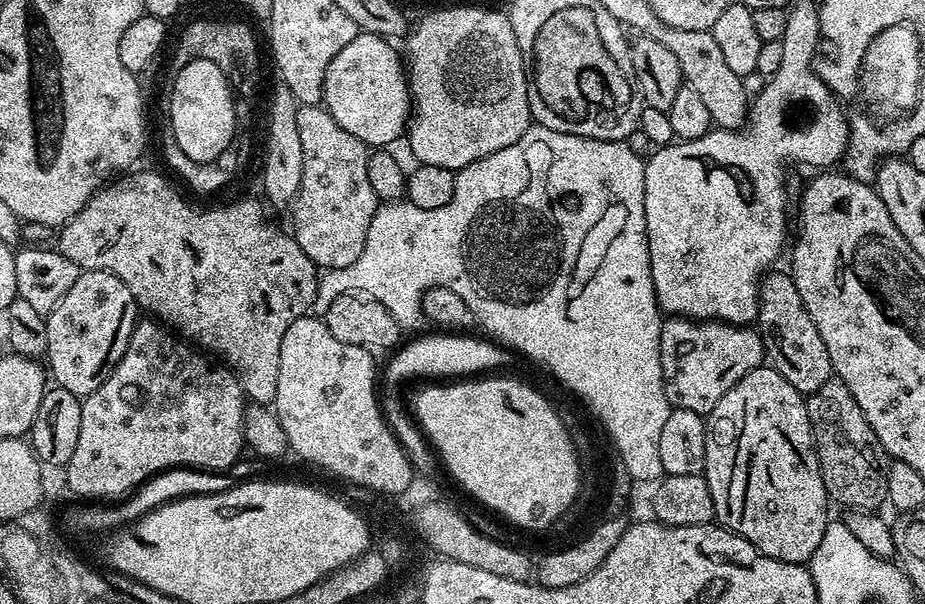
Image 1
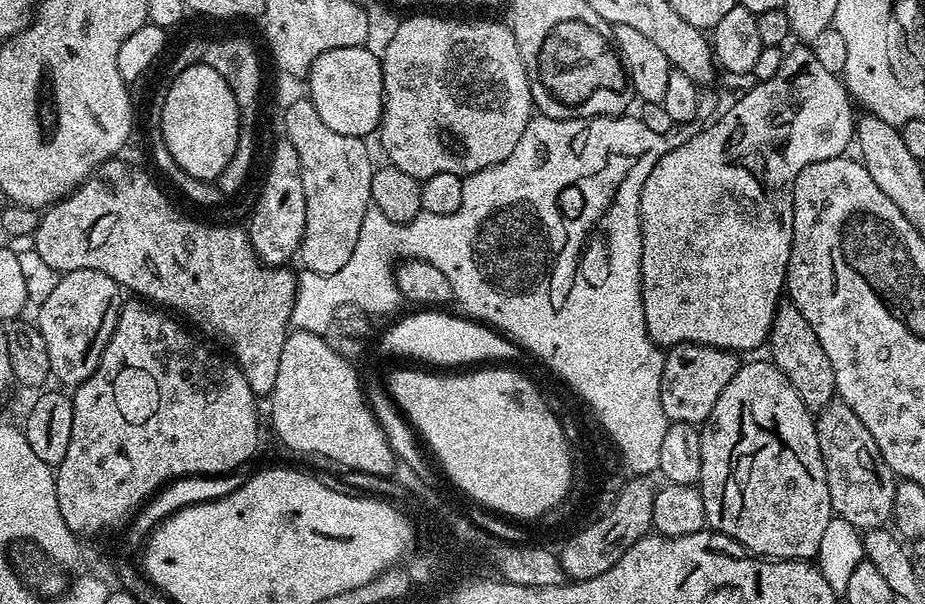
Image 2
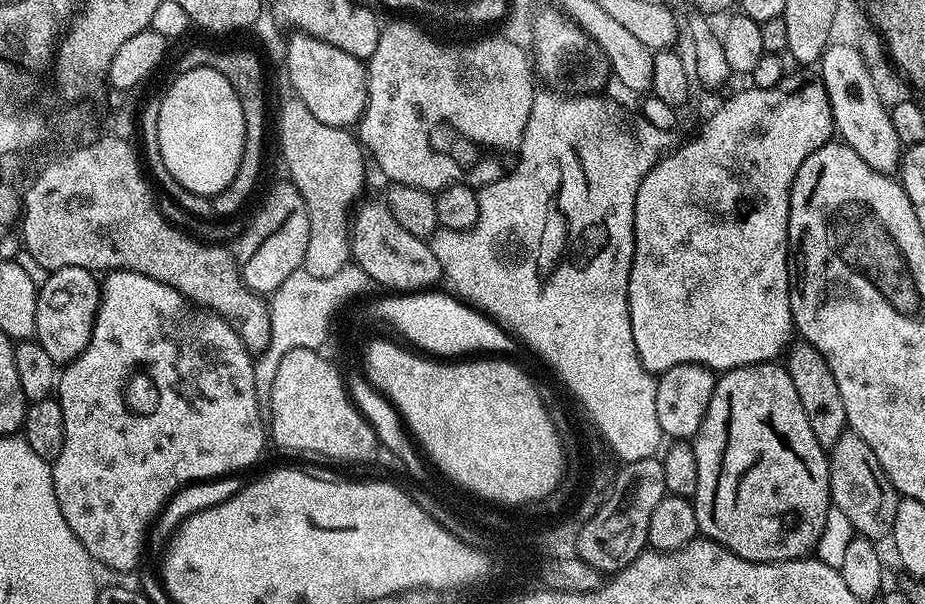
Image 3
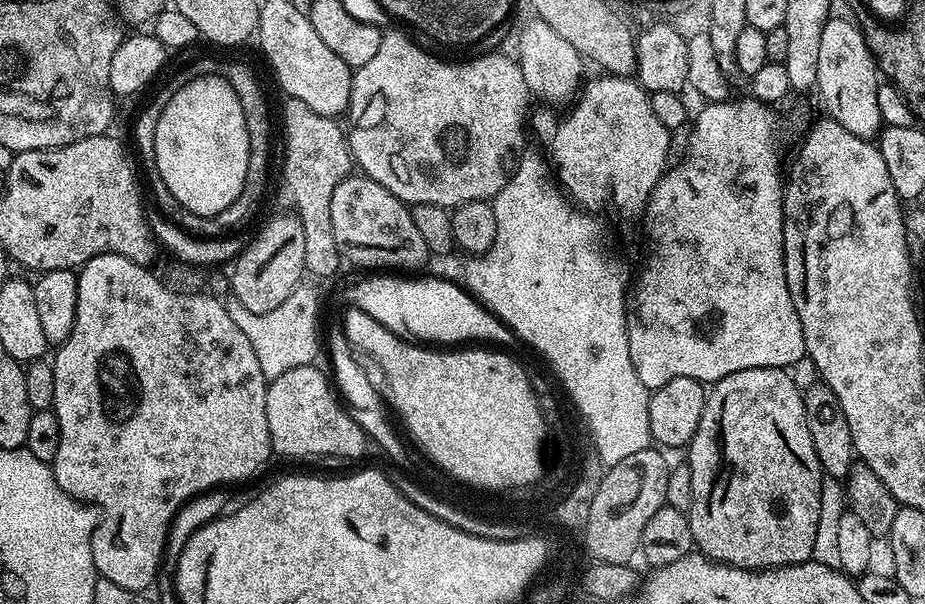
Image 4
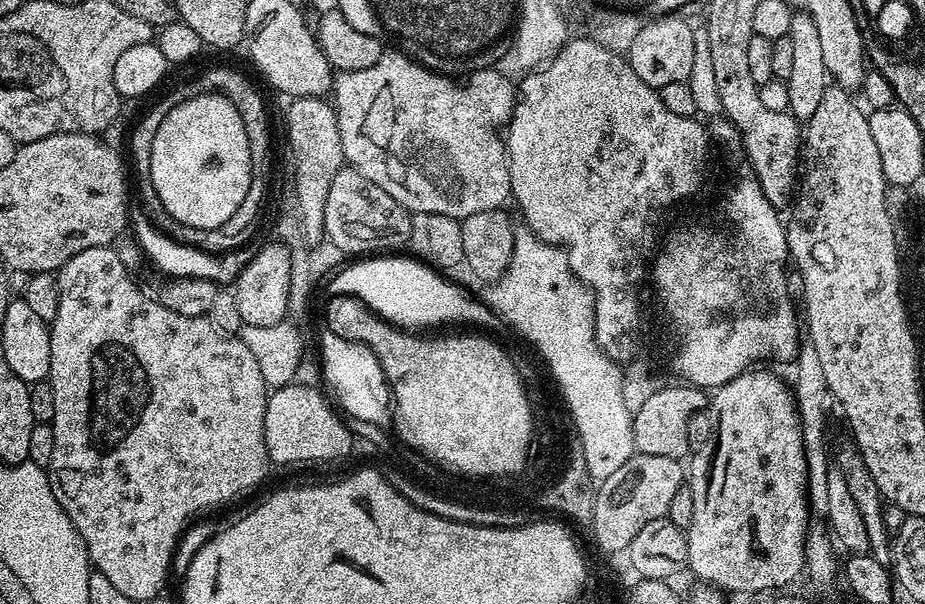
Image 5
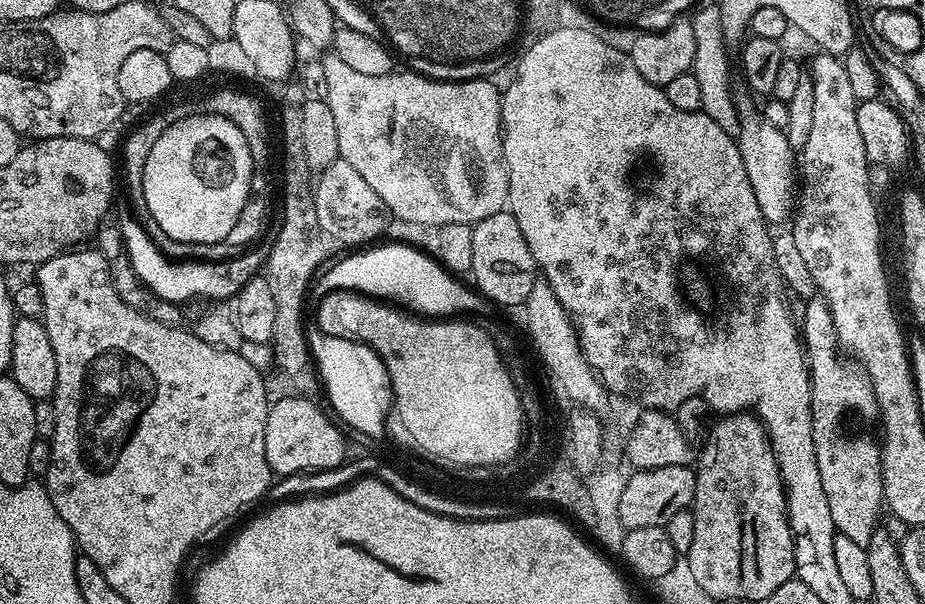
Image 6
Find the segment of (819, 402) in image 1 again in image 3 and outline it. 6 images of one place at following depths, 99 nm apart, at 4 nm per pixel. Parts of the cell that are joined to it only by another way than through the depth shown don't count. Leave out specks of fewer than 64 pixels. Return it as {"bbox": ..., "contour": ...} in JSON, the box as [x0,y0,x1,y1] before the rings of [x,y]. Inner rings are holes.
{"bbox":[828,430,901,542],"contour":[[[851,430],[845,431],[842,438],[830,450],[828,457],[828,477],[832,491],[832,503],[835,508],[846,514],[848,525],[853,533],[862,535],[873,542],[887,541],[892,534],[894,514],[898,514],[901,497],[890,482],[882,462],[878,462],[874,450],[858,438]]]}

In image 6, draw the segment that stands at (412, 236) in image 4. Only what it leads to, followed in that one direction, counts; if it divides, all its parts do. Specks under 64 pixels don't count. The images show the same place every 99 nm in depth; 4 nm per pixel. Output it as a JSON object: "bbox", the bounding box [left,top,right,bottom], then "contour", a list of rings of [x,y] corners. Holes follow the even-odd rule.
{"bbox":[313,158,389,248],"contour":[[[338,158],[330,166],[321,169],[313,192],[318,222],[322,230],[336,240],[337,245],[358,248],[379,239],[377,237],[389,220],[387,208],[378,194],[367,185],[366,178],[362,178],[362,174],[350,162]]]}

